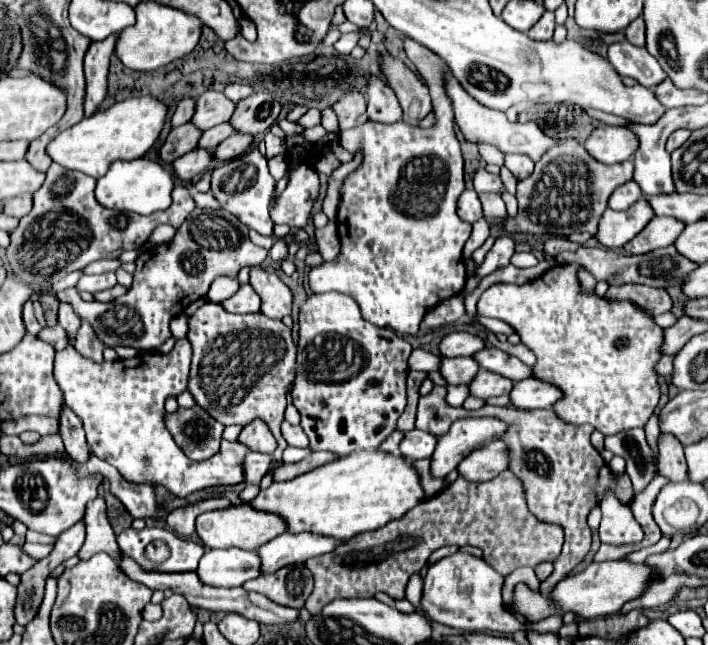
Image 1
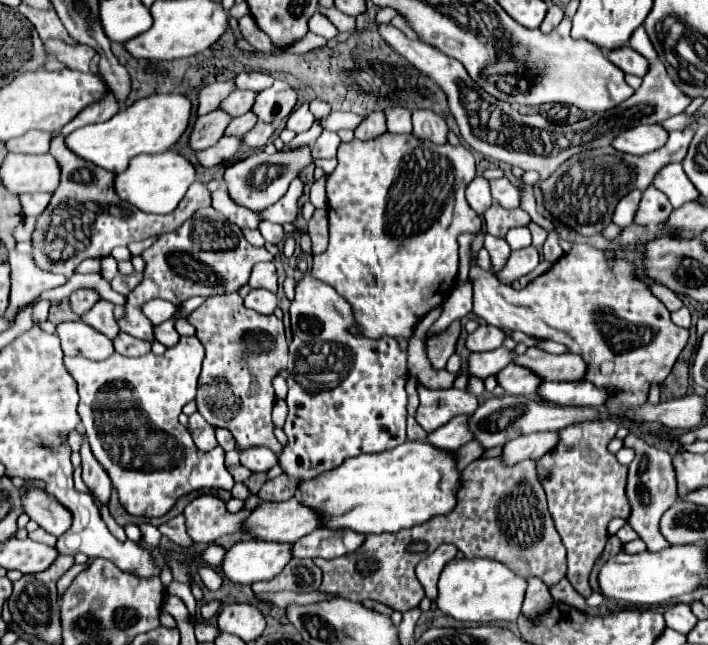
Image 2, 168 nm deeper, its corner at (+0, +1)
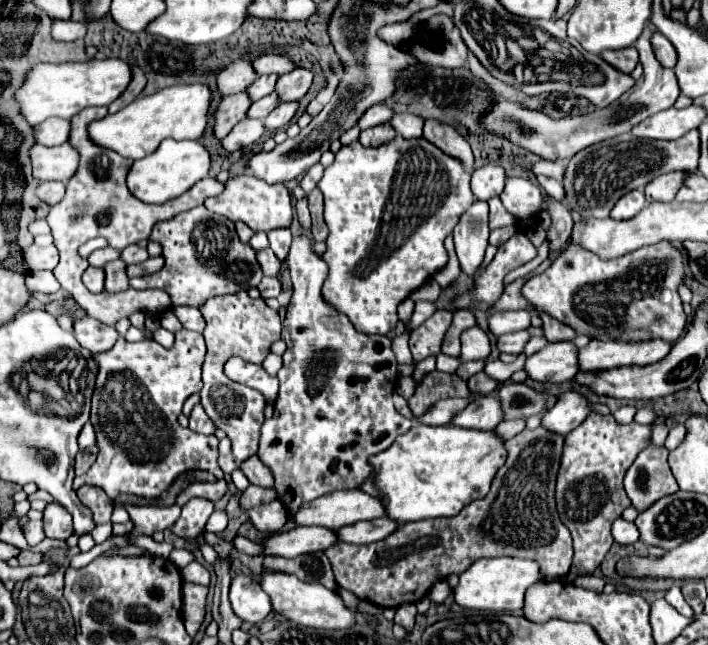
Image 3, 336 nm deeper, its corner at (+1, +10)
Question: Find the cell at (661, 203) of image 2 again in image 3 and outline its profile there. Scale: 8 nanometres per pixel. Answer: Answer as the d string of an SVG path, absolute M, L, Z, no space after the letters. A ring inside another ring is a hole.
M668 172L664 176L658 176L652 180L652 184L646 186L646 200L648 202L672 202L676 192L682 188L686 180L686 172Z

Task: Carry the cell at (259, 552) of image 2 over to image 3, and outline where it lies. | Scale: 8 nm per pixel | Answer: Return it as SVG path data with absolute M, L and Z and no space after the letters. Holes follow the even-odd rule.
M296 526L294 530L274 534L272 538L264 540L266 544L266 556L284 556L284 558L296 558L300 554L310 554L318 550L326 550L334 544L338 544L338 532L332 528L322 526Z

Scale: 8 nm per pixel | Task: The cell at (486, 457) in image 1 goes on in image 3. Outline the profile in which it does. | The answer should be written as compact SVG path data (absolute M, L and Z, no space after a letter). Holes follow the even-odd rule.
M568 390L568 392L564 392L564 394L558 396L556 404L552 406L552 410L544 416L542 426L548 428L550 432L568 434L580 422L586 420L586 416L590 414L590 410L592 410L592 404L588 402L588 398L582 392Z

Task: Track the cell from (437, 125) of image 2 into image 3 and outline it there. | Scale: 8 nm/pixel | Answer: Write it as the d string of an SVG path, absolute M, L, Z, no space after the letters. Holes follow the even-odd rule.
M426 120L424 138L432 142L436 148L440 148L444 154L460 160L468 170L472 168L474 156L470 144L454 128L448 128L446 124L440 124L436 120Z

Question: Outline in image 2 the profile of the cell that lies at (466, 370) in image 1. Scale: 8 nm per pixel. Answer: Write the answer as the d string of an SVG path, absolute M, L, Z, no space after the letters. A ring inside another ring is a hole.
M501 347L487 353L471 353L467 359L467 371L473 377L487 379L489 375L499 373L509 363L511 363L511 351Z

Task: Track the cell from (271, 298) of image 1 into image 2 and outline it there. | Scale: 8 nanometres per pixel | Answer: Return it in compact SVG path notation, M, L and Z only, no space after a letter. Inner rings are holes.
M257 263L253 267L251 279L249 279L251 289L269 289L271 293L277 293L277 275L275 275L275 265L273 263Z

